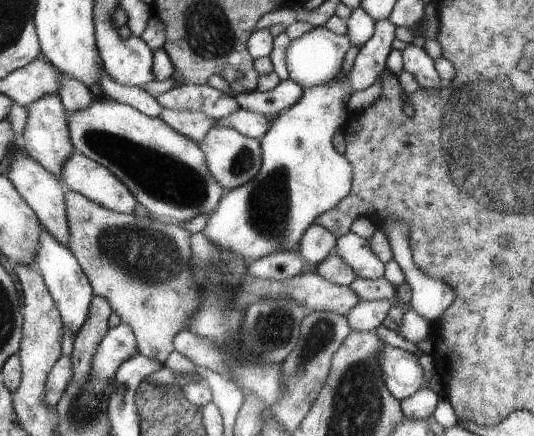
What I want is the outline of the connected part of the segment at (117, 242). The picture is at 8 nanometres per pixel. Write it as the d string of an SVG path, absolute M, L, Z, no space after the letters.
M68 188L64 191L63 203L68 228L66 247L75 256L88 279L93 296L106 300L120 322L132 328L138 353L162 365L173 350L172 338L188 328L188 320L190 316L194 316L194 310L200 302L198 280L184 277L186 273L190 273L191 233L170 220L140 218L133 213L122 214L106 210Z

